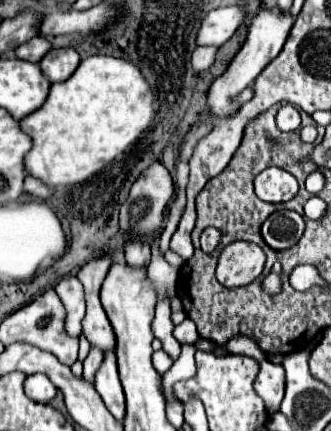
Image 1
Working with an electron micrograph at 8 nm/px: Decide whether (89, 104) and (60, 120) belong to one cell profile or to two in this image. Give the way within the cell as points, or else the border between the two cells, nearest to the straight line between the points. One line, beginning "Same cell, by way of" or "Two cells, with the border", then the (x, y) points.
Same cell, by way of (79, 120)

